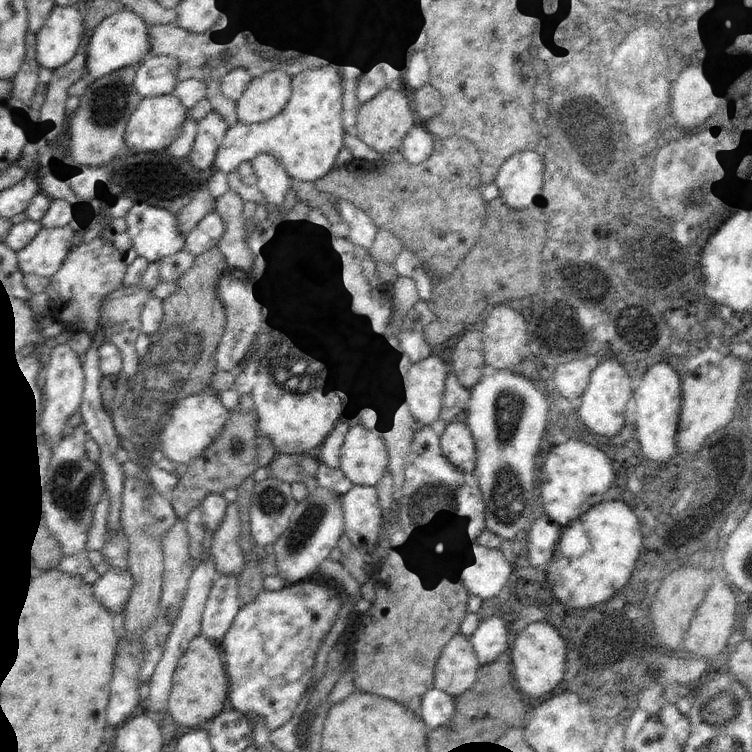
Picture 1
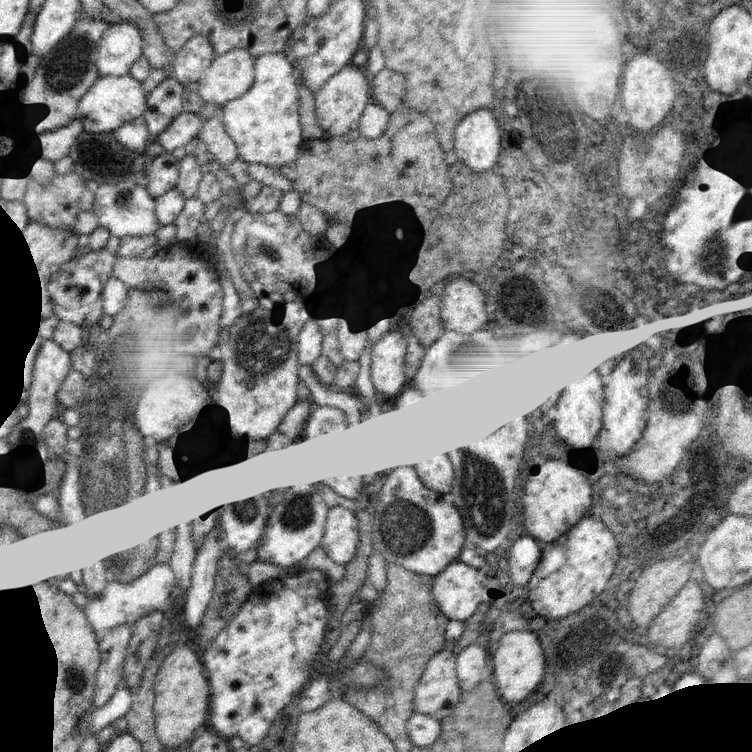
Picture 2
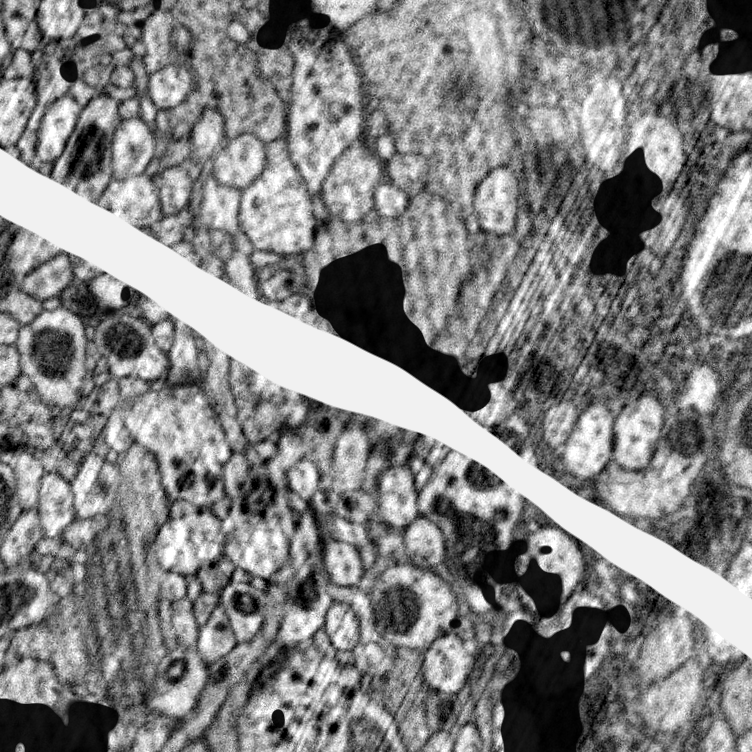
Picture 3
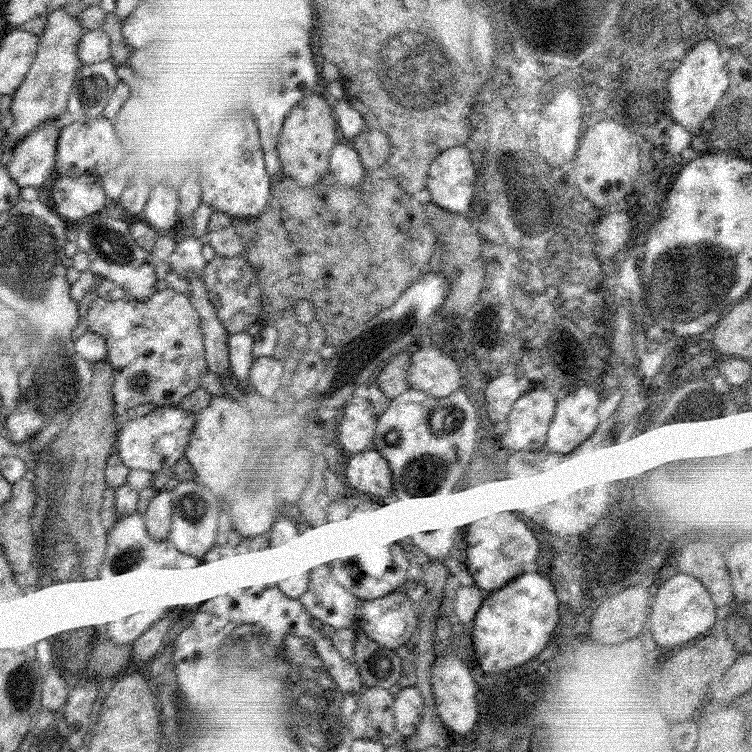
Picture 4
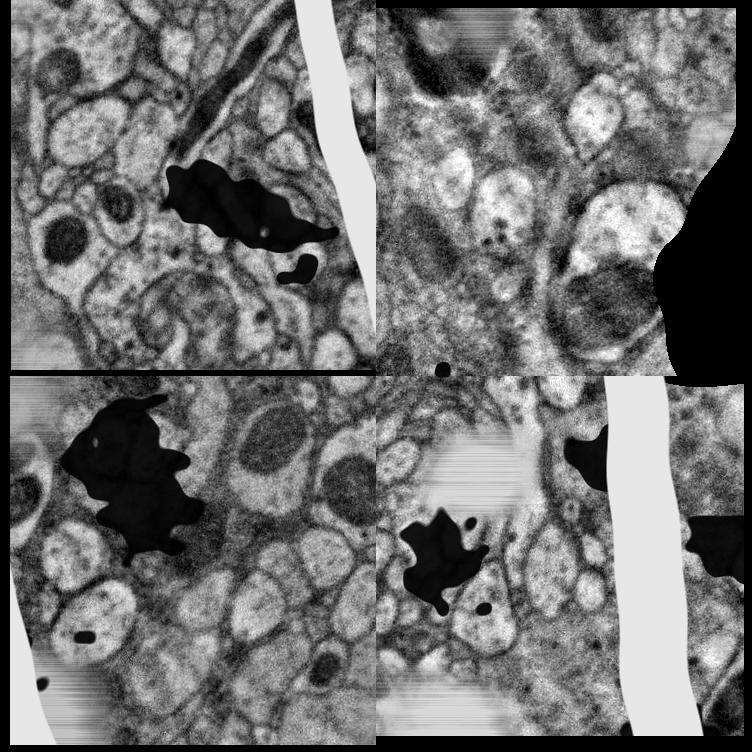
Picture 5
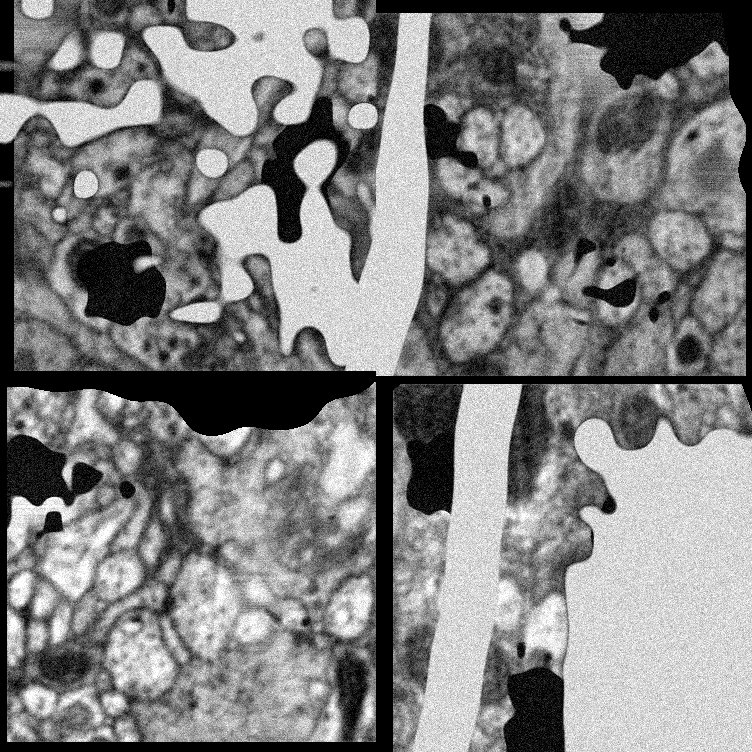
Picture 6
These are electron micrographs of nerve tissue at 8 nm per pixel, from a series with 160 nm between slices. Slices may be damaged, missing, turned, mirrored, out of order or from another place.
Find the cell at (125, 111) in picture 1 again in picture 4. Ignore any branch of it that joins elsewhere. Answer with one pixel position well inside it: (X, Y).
(45, 95)

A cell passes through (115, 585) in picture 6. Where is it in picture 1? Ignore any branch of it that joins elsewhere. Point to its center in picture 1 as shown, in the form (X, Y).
(266, 96)

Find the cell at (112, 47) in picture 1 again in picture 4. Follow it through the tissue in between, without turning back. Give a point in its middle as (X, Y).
(12, 62)

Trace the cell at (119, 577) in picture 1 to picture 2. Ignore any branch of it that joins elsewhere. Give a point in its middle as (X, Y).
(121, 604)

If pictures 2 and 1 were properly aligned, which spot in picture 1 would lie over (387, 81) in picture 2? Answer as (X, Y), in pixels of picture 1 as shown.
(433, 109)

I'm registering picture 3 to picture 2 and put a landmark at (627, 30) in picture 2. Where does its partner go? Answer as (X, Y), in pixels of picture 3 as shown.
(634, 79)

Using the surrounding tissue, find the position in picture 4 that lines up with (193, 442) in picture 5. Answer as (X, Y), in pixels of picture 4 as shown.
(612, 420)

